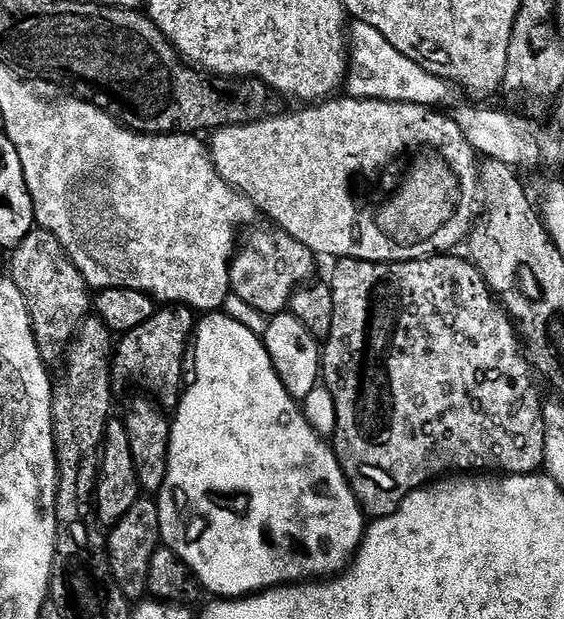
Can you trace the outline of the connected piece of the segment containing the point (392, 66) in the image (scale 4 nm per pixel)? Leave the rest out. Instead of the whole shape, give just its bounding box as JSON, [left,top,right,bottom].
[346,19,457,108]

